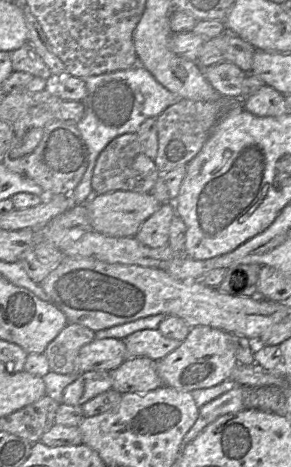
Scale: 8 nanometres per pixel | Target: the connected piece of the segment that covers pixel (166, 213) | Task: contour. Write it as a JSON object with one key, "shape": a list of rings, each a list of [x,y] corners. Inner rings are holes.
{"shape":[[[175,200],[161,204],[160,208],[142,223],[135,238],[151,248],[167,245],[169,241],[169,226],[174,216]]]}

